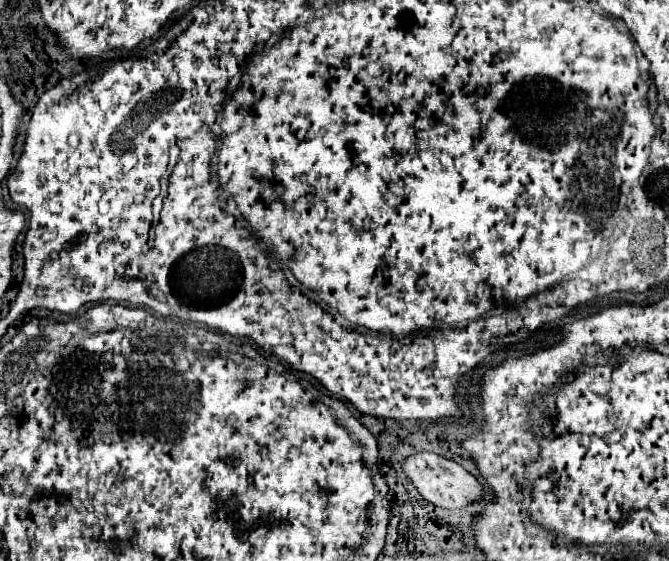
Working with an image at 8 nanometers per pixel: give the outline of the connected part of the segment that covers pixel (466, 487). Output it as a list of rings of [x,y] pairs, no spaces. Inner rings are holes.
[[[418,453],[418,455],[408,457],[404,461],[404,471],[406,471],[408,479],[416,485],[420,495],[436,507],[444,507],[444,509],[452,509],[452,511],[464,509],[466,505],[476,503],[484,495],[484,489],[474,475],[470,475],[462,465],[458,465],[450,459],[438,457],[434,453]]]

